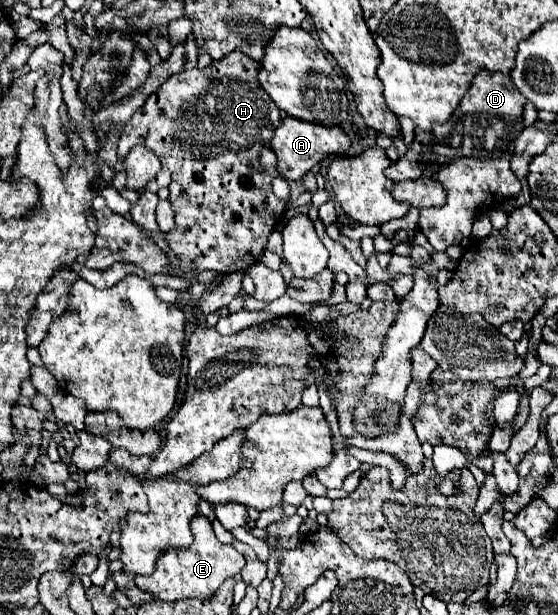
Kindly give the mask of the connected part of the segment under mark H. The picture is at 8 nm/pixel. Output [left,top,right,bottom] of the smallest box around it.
[119,51,285,275]

